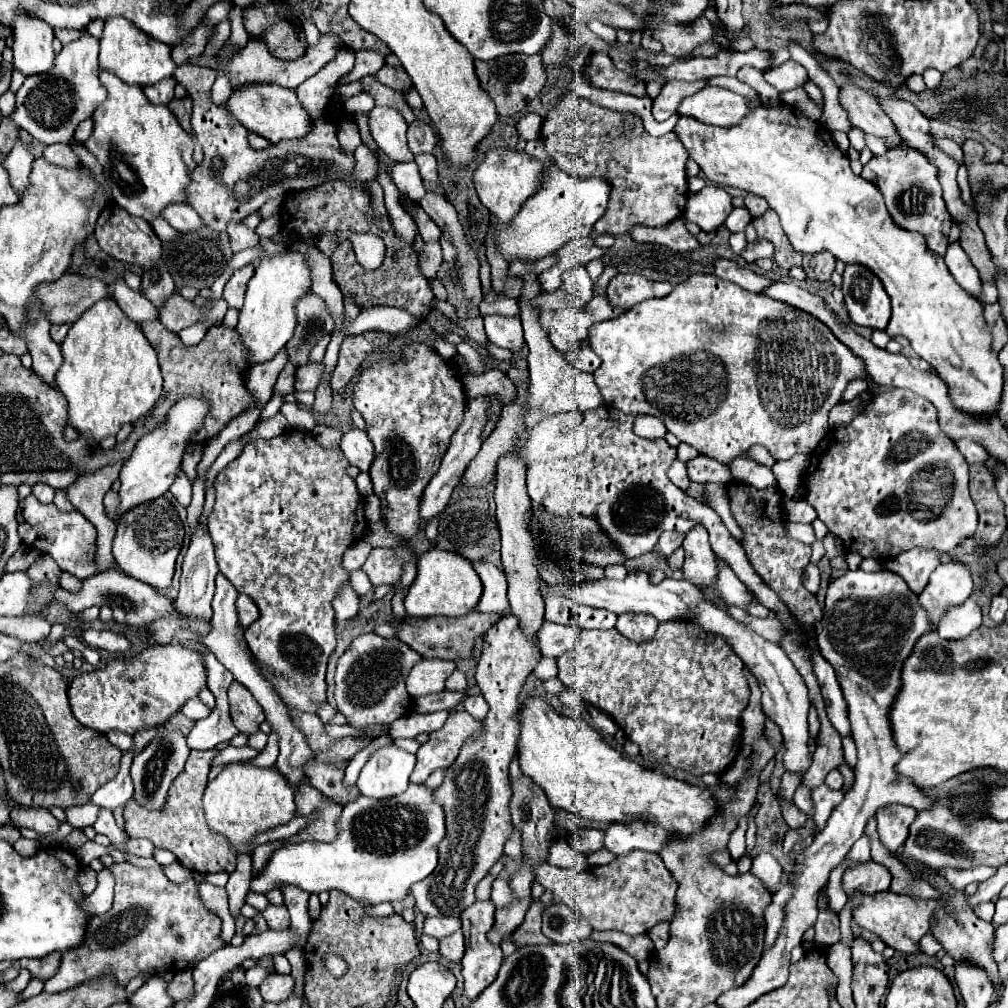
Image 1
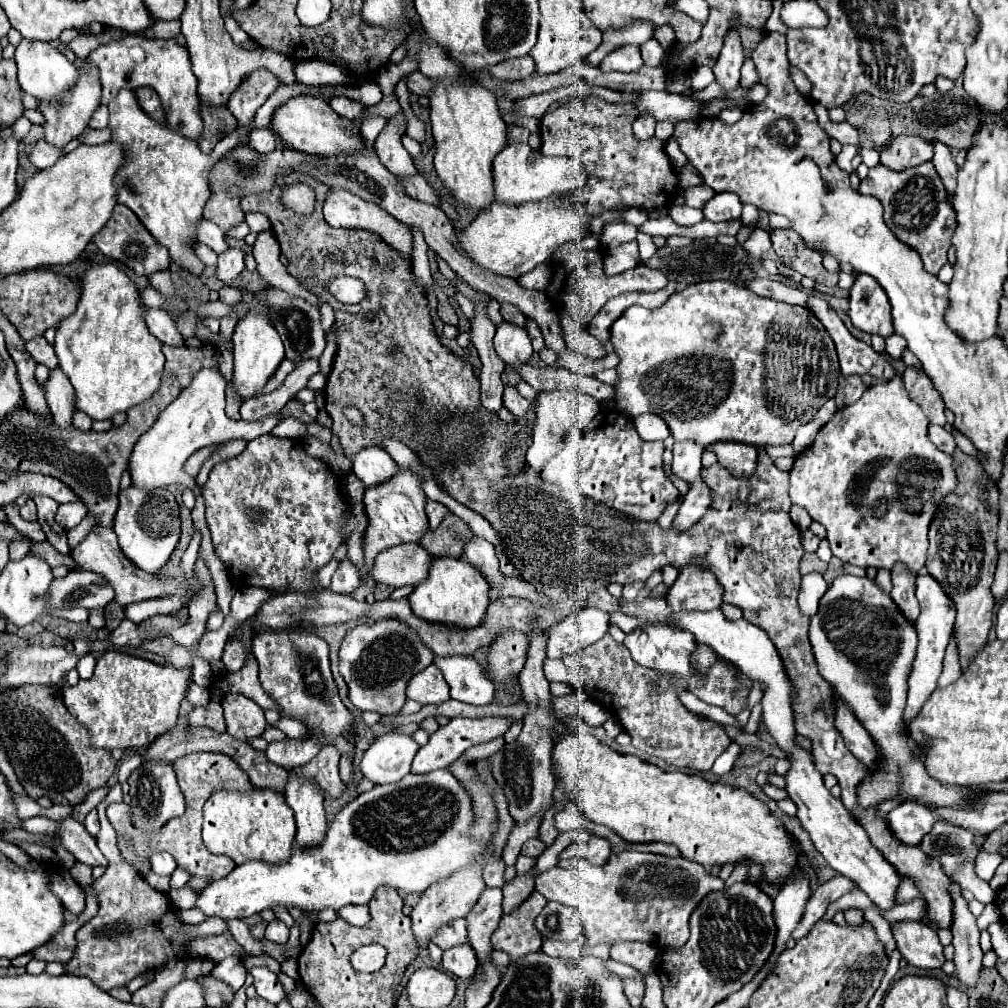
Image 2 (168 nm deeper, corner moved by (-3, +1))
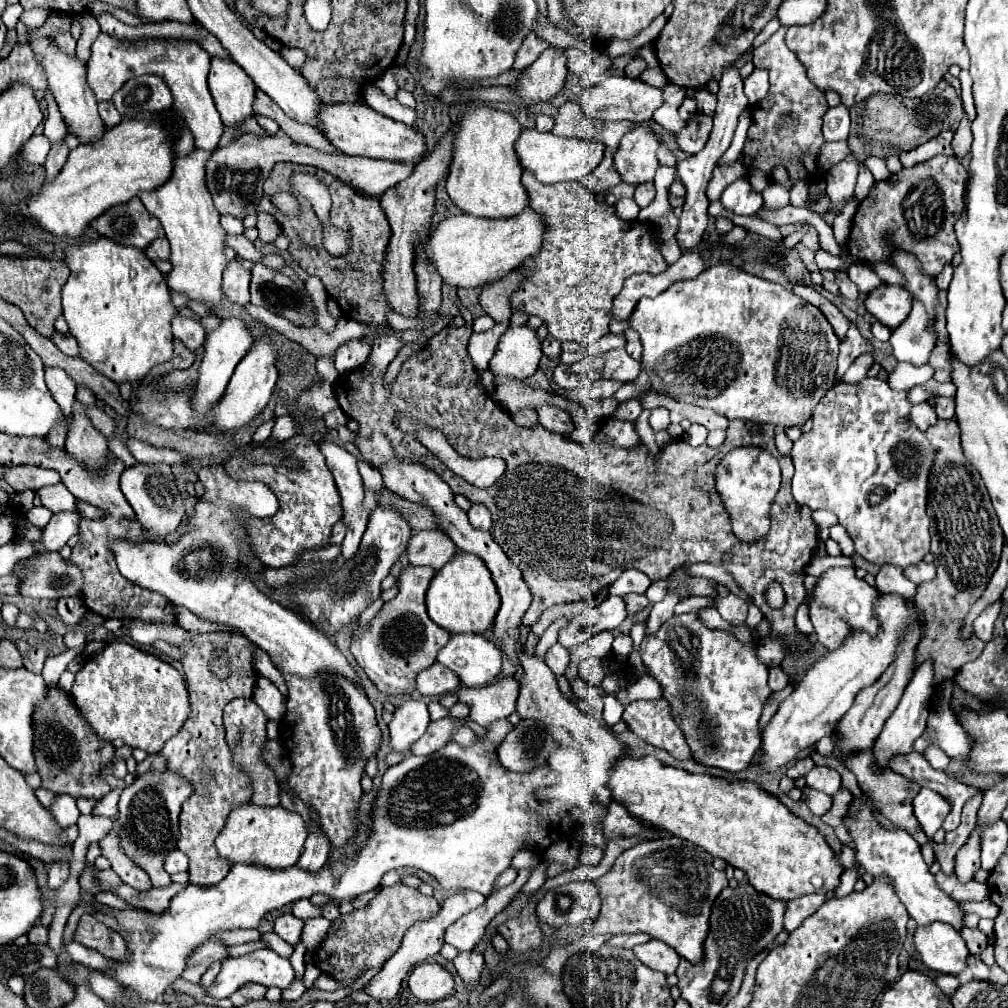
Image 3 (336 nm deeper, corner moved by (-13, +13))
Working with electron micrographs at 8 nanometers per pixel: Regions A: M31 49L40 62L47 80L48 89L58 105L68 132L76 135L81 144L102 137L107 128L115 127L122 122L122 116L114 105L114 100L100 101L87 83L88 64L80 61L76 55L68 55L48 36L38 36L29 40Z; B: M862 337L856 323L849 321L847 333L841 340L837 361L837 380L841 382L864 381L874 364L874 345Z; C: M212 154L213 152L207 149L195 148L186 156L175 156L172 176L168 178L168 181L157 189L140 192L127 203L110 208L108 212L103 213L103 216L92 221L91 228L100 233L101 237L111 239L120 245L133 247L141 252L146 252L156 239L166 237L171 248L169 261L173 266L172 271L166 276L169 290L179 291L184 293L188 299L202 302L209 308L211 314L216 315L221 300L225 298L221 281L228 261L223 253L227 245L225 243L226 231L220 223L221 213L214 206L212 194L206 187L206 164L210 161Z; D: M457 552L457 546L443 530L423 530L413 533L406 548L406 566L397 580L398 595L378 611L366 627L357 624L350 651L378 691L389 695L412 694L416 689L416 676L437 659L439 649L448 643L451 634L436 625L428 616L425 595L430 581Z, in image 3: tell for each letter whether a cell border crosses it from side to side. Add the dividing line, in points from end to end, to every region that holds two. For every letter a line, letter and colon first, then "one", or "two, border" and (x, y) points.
A: two, border (98, 102), (98, 114), (106, 128)
B: two, border (871, 354), (866, 352), (860, 354), (840, 376), (840, 380)
C: two, border (137, 195), (143, 206), (160, 223), (165, 236)
D: two, border (406, 564), (409, 563), (414, 566), (425, 565), (434, 572)

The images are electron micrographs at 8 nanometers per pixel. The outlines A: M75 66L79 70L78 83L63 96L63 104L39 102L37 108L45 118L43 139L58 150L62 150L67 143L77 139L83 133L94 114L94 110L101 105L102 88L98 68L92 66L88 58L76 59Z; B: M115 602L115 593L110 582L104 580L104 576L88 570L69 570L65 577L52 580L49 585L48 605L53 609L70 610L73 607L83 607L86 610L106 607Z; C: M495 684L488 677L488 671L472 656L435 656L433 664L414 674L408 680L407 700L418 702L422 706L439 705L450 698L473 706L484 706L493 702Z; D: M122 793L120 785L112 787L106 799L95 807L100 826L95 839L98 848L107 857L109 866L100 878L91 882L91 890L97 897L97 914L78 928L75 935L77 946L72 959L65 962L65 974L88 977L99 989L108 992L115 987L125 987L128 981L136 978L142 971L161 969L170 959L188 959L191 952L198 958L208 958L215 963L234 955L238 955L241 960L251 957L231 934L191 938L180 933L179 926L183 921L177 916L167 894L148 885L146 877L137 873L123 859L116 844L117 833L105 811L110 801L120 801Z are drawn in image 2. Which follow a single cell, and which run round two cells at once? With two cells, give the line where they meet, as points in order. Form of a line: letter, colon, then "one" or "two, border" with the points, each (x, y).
A: one
B: one
C: two, border (433, 663), (448, 685), (451, 697)
D: one

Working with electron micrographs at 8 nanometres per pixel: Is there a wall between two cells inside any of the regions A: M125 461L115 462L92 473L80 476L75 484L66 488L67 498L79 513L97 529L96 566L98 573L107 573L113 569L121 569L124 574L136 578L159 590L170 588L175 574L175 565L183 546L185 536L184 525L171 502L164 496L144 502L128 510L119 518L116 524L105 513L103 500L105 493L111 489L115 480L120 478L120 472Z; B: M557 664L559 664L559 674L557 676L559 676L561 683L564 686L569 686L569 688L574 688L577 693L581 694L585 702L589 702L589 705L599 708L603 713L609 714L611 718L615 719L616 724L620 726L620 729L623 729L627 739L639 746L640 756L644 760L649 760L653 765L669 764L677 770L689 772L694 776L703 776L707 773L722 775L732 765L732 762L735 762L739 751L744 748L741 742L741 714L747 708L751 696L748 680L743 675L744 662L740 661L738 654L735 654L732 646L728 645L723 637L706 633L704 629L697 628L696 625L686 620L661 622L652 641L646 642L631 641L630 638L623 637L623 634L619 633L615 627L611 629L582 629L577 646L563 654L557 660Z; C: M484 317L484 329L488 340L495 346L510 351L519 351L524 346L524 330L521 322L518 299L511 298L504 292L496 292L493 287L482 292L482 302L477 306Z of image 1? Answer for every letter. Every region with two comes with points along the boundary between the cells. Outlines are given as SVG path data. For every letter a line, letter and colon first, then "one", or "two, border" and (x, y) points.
A: two, border (117, 524), (111, 543), (111, 552), (117, 567)
B: one
C: two, border (518, 316), (514, 314), (490, 313), (484, 317)

